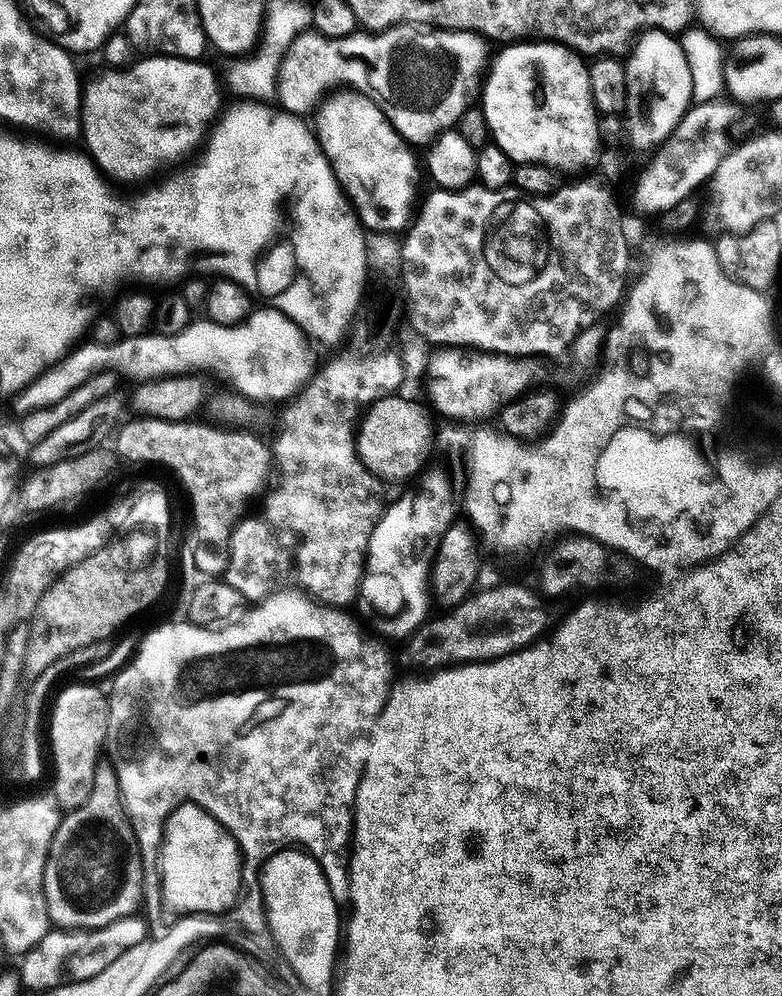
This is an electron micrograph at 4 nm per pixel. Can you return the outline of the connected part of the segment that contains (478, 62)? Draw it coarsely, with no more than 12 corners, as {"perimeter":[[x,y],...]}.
{"perimeter":[[407,22],[294,38],[275,99],[347,86],[409,145],[459,125],[485,37]]}

